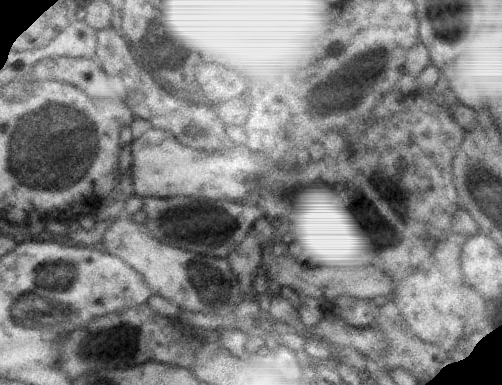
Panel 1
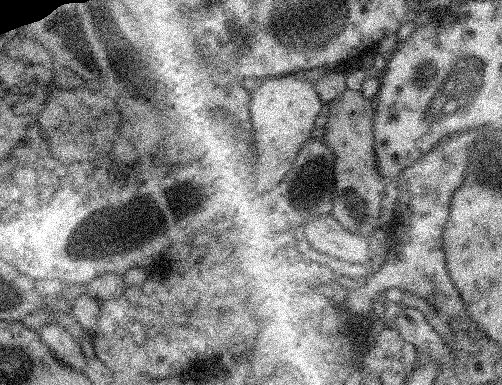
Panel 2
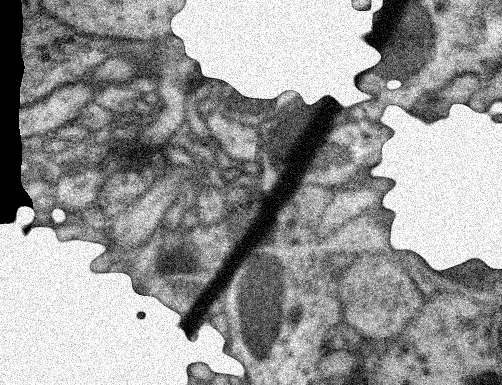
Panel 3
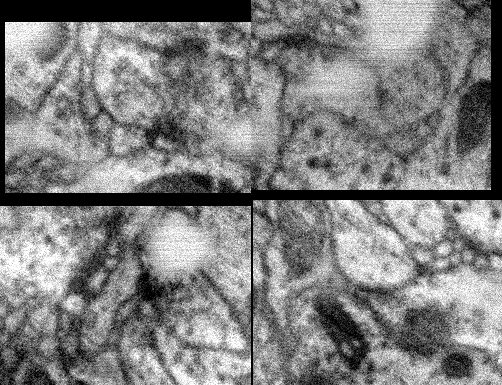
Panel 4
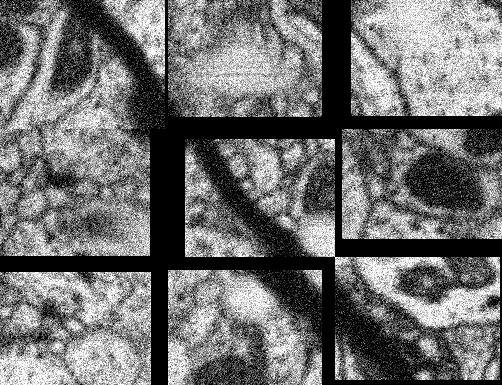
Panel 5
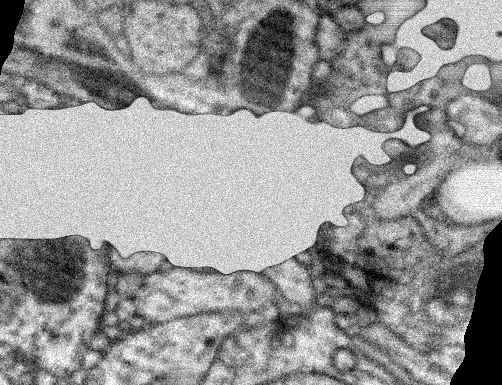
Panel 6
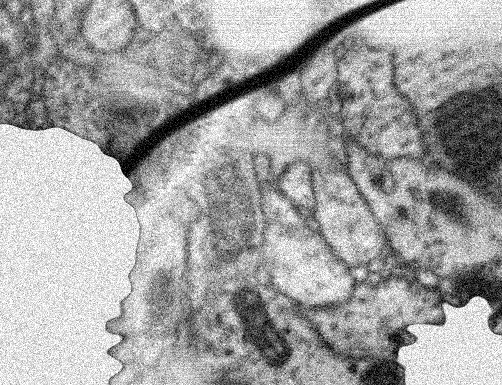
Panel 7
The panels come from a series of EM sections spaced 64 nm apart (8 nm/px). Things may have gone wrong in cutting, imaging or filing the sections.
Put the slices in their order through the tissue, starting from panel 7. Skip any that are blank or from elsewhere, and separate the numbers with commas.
7, 4, 6, 2, 3, 1, 5

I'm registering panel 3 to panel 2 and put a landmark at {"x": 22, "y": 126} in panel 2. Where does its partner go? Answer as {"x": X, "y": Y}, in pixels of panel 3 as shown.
{"x": 403, "y": 350}

